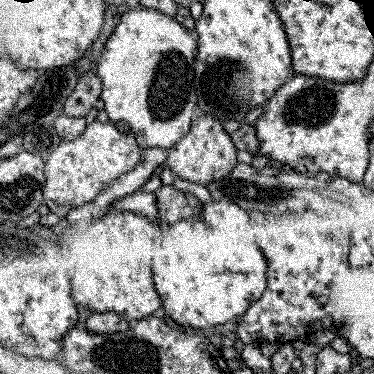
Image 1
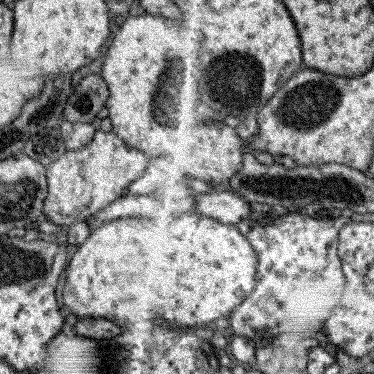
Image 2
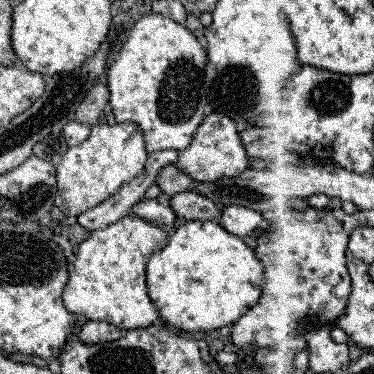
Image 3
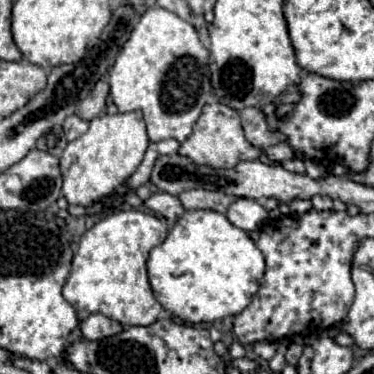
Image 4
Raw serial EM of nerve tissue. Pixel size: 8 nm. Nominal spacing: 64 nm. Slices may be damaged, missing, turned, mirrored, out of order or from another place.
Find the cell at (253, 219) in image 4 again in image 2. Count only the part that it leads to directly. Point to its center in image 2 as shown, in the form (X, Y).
(229, 208)

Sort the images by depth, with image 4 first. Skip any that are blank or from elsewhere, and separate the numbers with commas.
4, 3, 1, 2

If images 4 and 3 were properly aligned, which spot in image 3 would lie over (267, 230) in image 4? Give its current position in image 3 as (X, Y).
(269, 237)

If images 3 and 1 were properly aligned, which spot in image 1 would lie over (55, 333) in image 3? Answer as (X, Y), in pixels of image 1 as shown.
(63, 325)

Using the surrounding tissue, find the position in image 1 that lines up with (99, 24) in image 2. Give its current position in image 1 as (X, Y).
(93, 18)

